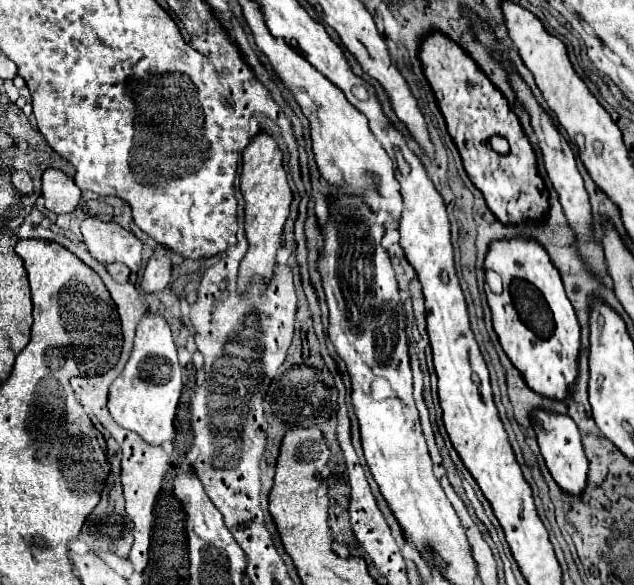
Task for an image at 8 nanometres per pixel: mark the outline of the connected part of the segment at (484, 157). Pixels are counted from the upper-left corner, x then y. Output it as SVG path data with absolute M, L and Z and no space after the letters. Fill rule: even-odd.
M430 31L426 37L422 37L418 59L446 119L448 133L458 147L464 169L470 181L482 191L490 211L502 223L544 219L548 213L548 191L536 169L534 149L500 89L484 75L476 61L442 31ZM492 135L500 135L510 143L508 155L498 155L492 151Z

